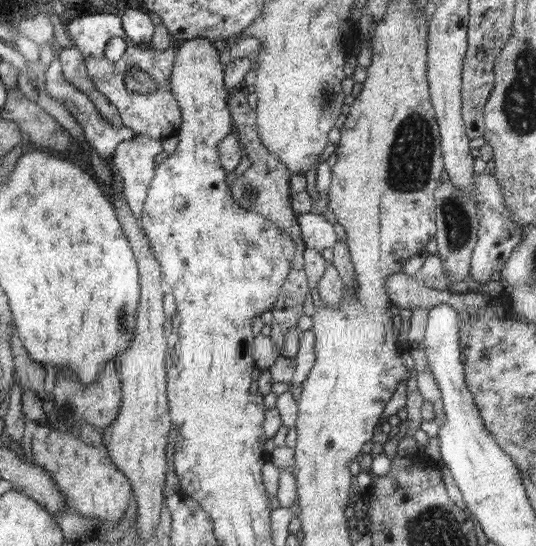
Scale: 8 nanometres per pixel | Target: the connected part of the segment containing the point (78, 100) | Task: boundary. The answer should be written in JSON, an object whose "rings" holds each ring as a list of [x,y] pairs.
{"rings":[[[58,42],[53,44],[53,50],[55,56],[51,60],[51,64],[43,73],[43,78],[45,78],[45,90],[51,98],[61,102],[65,109],[70,113],[72,118],[77,122],[77,125],[82,129],[84,138],[89,141],[89,144],[97,153],[102,160],[109,162],[109,159],[115,153],[117,146],[122,144],[124,141],[129,141],[133,139],[135,132],[126,128],[124,125],[120,128],[112,126],[102,115],[97,111],[97,107],[93,104],[93,101],[85,94],[80,88],[77,88],[74,84],[71,84],[64,76],[60,63],[60,50],[61,45]]]}

